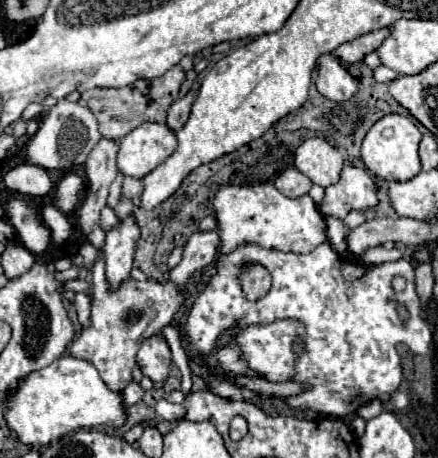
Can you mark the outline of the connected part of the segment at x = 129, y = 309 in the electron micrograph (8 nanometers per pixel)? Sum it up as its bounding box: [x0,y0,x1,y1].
[71,257,217,391]

